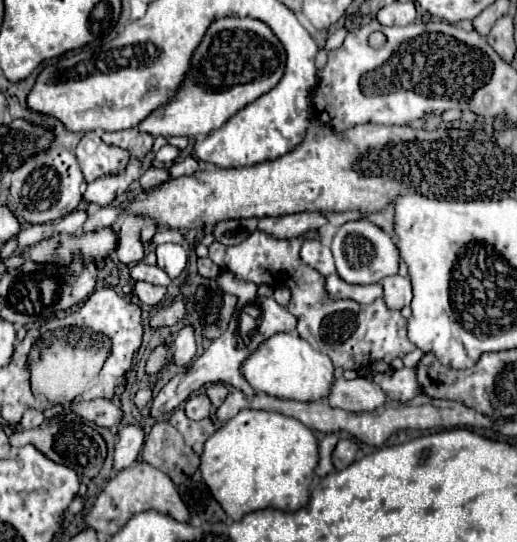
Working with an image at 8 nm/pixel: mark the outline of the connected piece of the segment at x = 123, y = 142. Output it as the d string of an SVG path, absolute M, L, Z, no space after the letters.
M130 128L130 130L122 130L122 132L108 132L108 134L104 134L104 140L108 144L128 148L134 158L144 158L152 150L152 144L154 144L154 136L144 134L138 128Z

